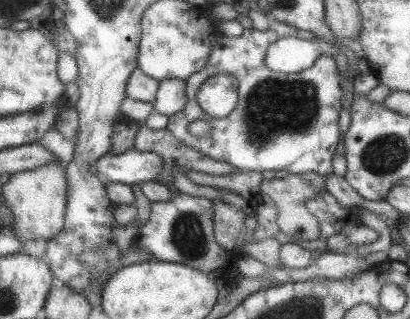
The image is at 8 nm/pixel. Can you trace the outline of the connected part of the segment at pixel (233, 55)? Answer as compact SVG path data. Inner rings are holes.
M269 20L265 31L256 29L244 29L242 34L235 37L218 35L214 46L210 47L206 64L196 72L193 72L185 80L186 102L177 113L171 114L167 122L167 129L173 138L178 139L182 145L198 150L198 153L228 164L236 170L252 170L262 173L263 171L287 171L290 174L315 173L326 177L332 174L332 158L340 132L338 131L338 112L341 110L343 98L342 74L340 64L336 58L329 54L321 54L310 68L297 73L282 74L270 70L264 62L265 52L268 45L280 38L280 30L276 28L276 20ZM218 73L233 74L238 81L237 103L228 116L218 118L210 117L200 109L196 103L196 91L199 85L211 75ZM191 120L207 120L212 127L212 133L206 137L196 138L188 135L185 126Z

